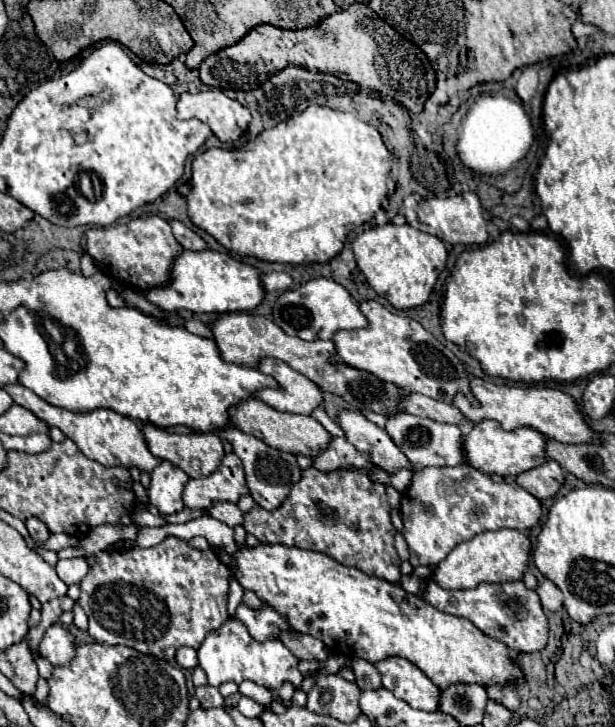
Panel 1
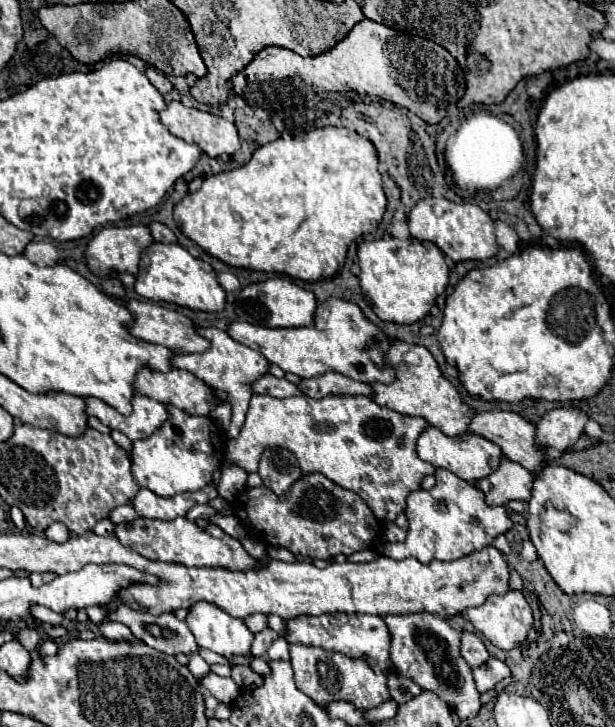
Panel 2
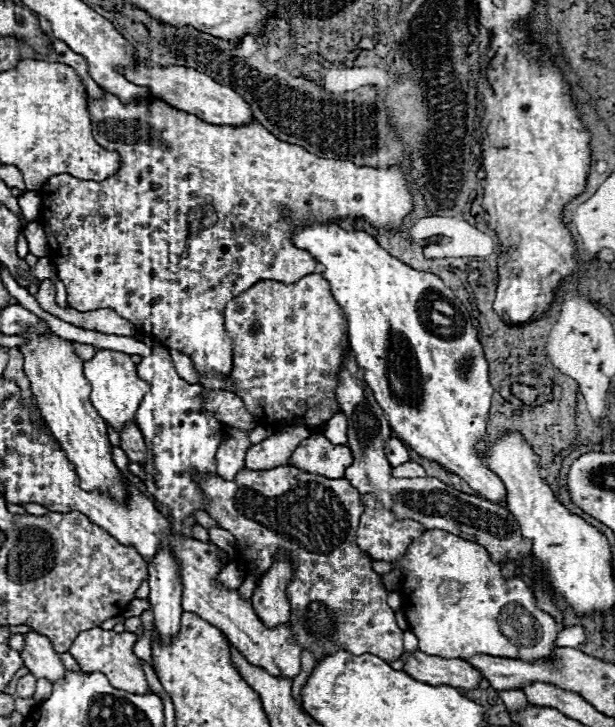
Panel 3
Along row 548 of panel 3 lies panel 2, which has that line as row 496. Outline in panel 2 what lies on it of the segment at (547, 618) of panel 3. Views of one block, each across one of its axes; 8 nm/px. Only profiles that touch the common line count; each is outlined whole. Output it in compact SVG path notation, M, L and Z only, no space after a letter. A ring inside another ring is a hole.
M436 468L436 486L430 490L416 490L406 498L406 518L408 536L402 544L392 544L384 548L384 556L394 560L416 558L422 564L432 560L458 560L484 546L490 546L496 536L506 534L512 528L506 506L488 506L482 490L474 484L458 478L456 474Z

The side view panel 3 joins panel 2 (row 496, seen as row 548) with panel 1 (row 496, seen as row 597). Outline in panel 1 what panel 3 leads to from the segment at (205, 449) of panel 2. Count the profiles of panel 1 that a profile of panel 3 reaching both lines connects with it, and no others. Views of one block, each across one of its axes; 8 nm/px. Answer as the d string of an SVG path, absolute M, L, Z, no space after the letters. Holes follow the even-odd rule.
M162 460L152 472L152 482L148 488L148 498L160 514L176 514L184 508L182 492L188 482L188 474L178 466Z

